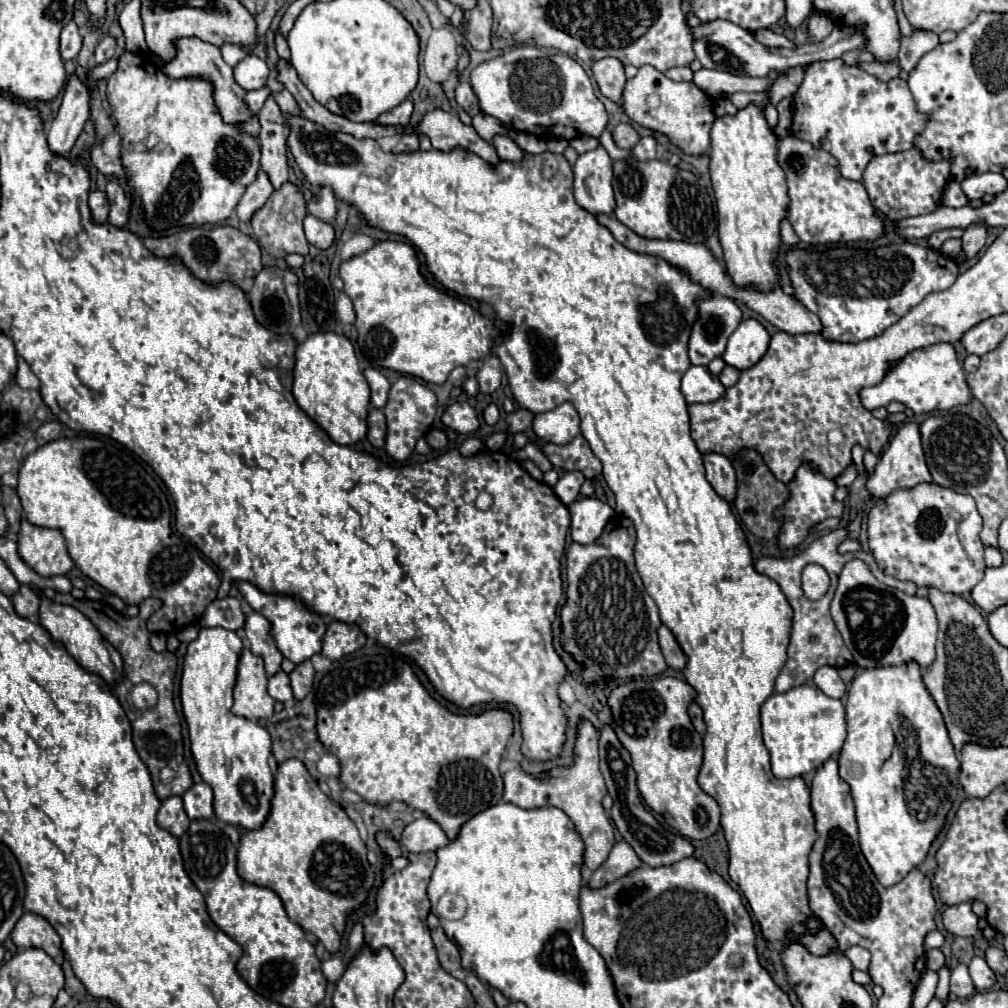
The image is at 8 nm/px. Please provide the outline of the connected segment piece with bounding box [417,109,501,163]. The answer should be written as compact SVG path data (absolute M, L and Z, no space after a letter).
M441 109L429 111L423 121L419 123L419 133L425 133L433 149L439 151L451 151L451 147L463 147L465 151L471 151L479 155L481 159L487 159L487 163L499 163L499 155L495 155L495 147L491 143L483 141L473 127L467 127L459 121L455 113L447 113Z

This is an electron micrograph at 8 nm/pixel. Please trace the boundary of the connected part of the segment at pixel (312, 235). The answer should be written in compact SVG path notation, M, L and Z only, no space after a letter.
M307 215L305 221L305 235L307 235L307 241L319 249L327 249L331 247L331 243L335 241L335 229L333 225L329 223L323 223L321 219L315 219L313 215Z

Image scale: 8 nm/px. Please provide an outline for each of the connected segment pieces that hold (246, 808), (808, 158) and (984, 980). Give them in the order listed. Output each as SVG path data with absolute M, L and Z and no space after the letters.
M203 627L185 653L181 704L197 771L215 793L215 817L243 829L257 829L263 825L273 797L273 773L267 763L271 737L259 723L231 711L241 651L243 641L235 631Z
M789 135L779 141L777 161L785 171L791 197L787 219L803 243L839 245L851 241L875 241L885 233L885 219L875 213L875 207L871 207L863 183L843 179L837 169L839 163L833 155L821 149L813 149L809 143Z
M975 955L971 959L969 973L971 973L971 979L973 979L977 991L985 991L995 983L995 973L991 971L991 967L987 965L984 957Z

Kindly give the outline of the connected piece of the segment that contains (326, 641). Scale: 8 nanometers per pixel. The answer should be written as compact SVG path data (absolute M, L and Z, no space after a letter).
M333 621L333 623L329 623L327 633L323 637L321 655L335 661L335 659L341 659L343 655L349 655L349 653L357 651L359 647L363 647L365 641L367 641L367 637L357 625Z

